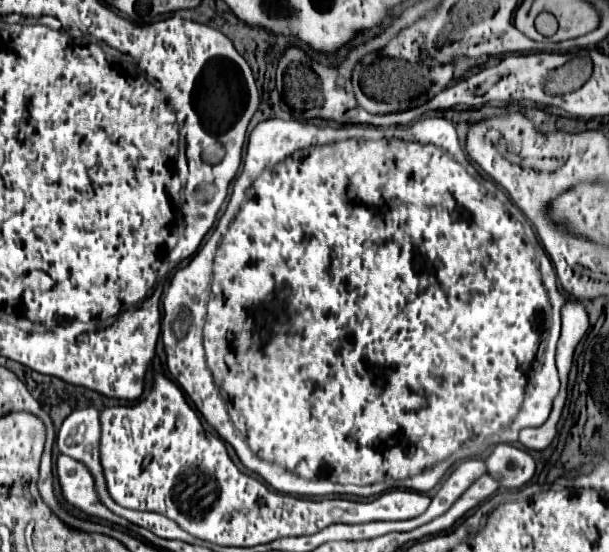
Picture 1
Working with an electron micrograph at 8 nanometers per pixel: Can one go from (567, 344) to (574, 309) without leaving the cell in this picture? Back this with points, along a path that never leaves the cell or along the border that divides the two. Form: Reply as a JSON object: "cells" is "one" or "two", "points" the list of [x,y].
{"cells":"one","points":[[570,327]]}

